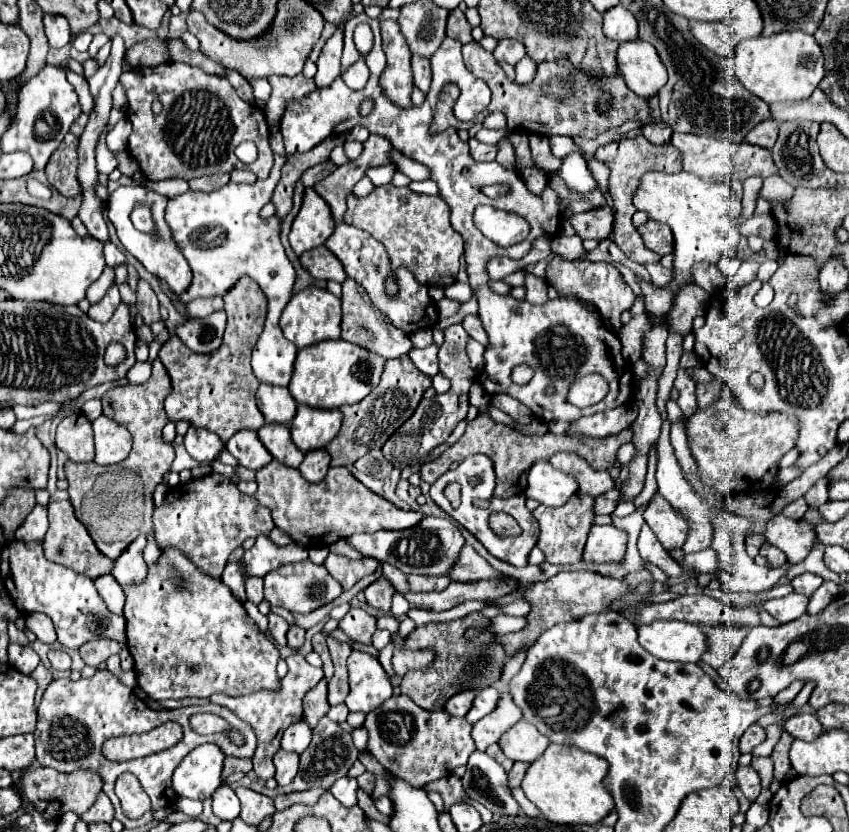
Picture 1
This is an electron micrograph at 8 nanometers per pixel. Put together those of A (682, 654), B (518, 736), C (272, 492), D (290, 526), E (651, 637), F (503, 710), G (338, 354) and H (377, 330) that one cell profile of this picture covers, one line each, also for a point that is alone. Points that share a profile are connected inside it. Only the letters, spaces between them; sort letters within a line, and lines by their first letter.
A E
B
C D
F
G
H

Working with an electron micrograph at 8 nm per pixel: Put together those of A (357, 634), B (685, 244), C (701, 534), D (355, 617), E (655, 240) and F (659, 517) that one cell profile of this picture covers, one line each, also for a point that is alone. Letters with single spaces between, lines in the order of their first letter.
A D
B
C
E
F

